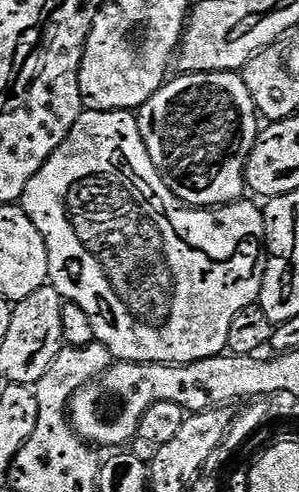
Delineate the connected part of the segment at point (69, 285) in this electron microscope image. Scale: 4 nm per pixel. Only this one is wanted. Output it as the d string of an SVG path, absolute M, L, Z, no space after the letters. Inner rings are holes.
M83 111L82 117L72 126L66 135L66 141L50 155L48 162L40 166L38 173L30 179L24 190L20 207L32 218L32 226L40 230L40 238L44 238L44 246L48 246L49 287L57 290L63 301L80 306L84 314L88 314L88 322L92 322L94 339L103 344L115 358L115 361L127 364L191 364L207 360L213 356L223 355L227 351L228 330L232 330L232 321L240 310L255 303L262 294L262 272L260 265L264 260L266 246L266 217L263 209L249 204L243 198L232 204L224 204L216 208L196 208L185 204L164 182L164 178L156 170L148 150L144 146L144 138L140 134L137 115L133 111L125 112L92 112Z

